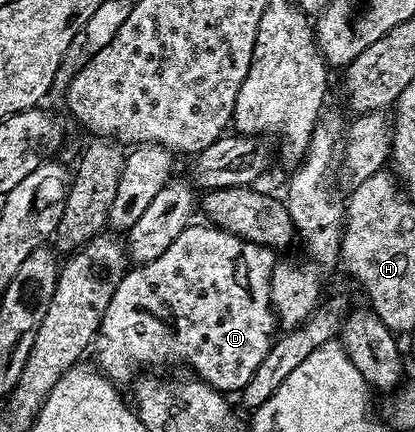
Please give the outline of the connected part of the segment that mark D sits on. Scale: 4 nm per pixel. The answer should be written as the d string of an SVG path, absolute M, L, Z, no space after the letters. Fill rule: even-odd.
M191 224L187 226L172 244L168 244L168 252L156 256L156 260L144 262L127 269L126 274L120 280L116 292L112 296L112 304L108 304L108 312L104 312L104 320L98 325L98 337L96 339L96 351L98 350L98 359L96 365L105 374L111 382L119 387L126 388L139 377L141 366L170 366L173 362L183 362L183 367L189 368L202 382L207 382L214 390L223 392L241 392L245 390L248 380L252 380L252 375L256 373L256 368L268 356L276 337L276 319L274 316L274 307L270 305L270 285L272 284L272 268L276 261L275 251L269 246L257 246L255 242L246 242L235 234L229 234L213 224L206 226L197 226Z

